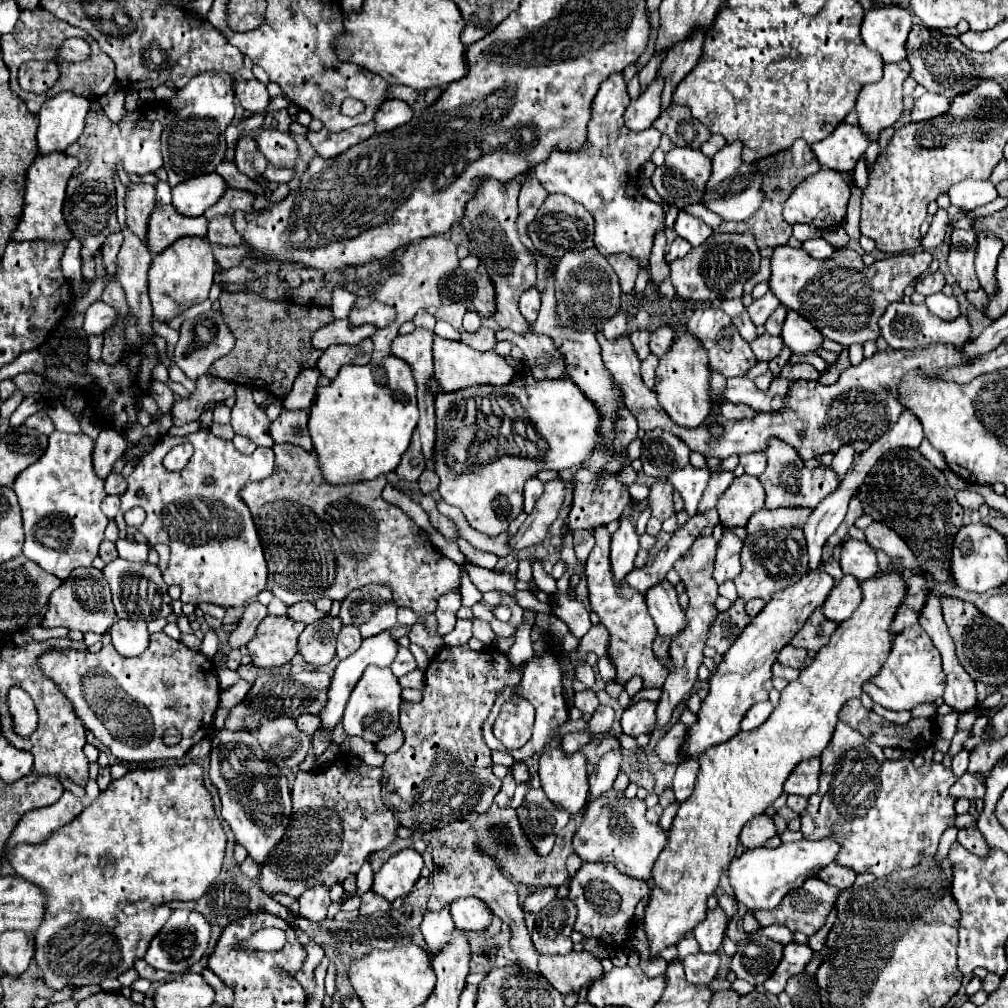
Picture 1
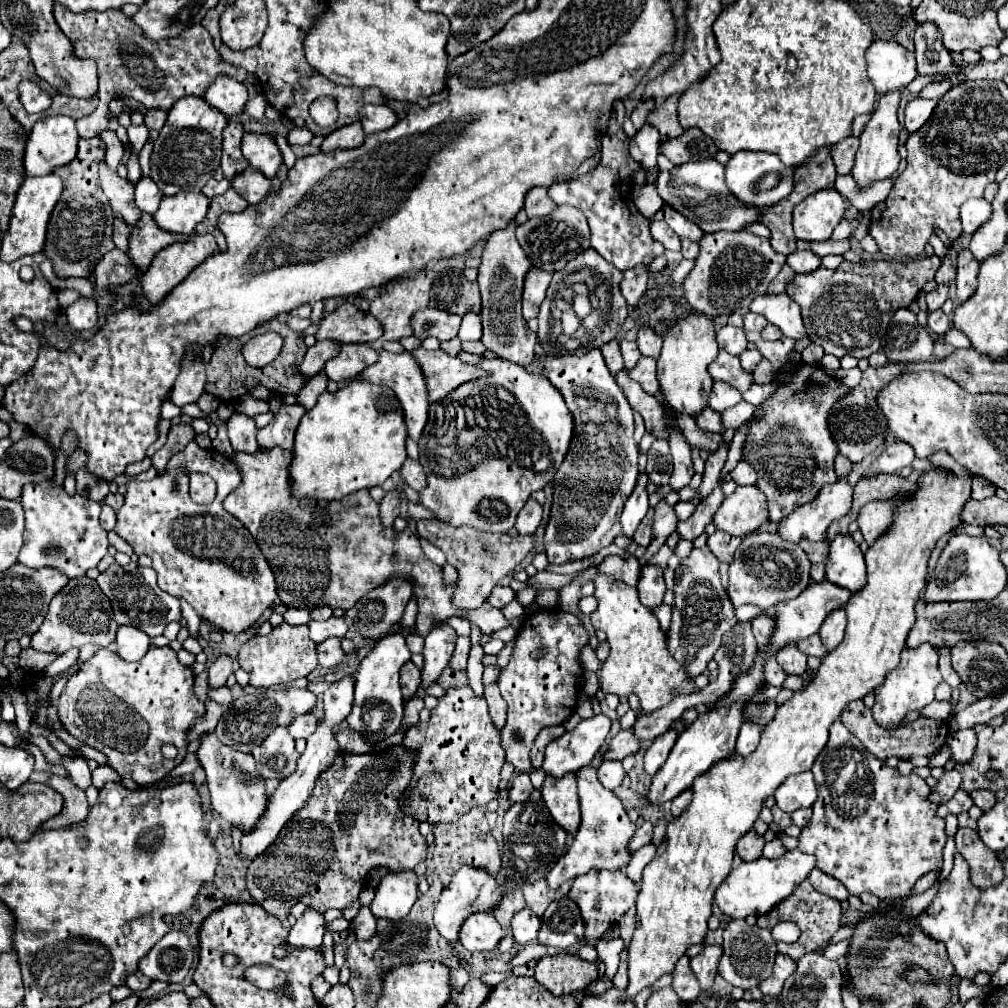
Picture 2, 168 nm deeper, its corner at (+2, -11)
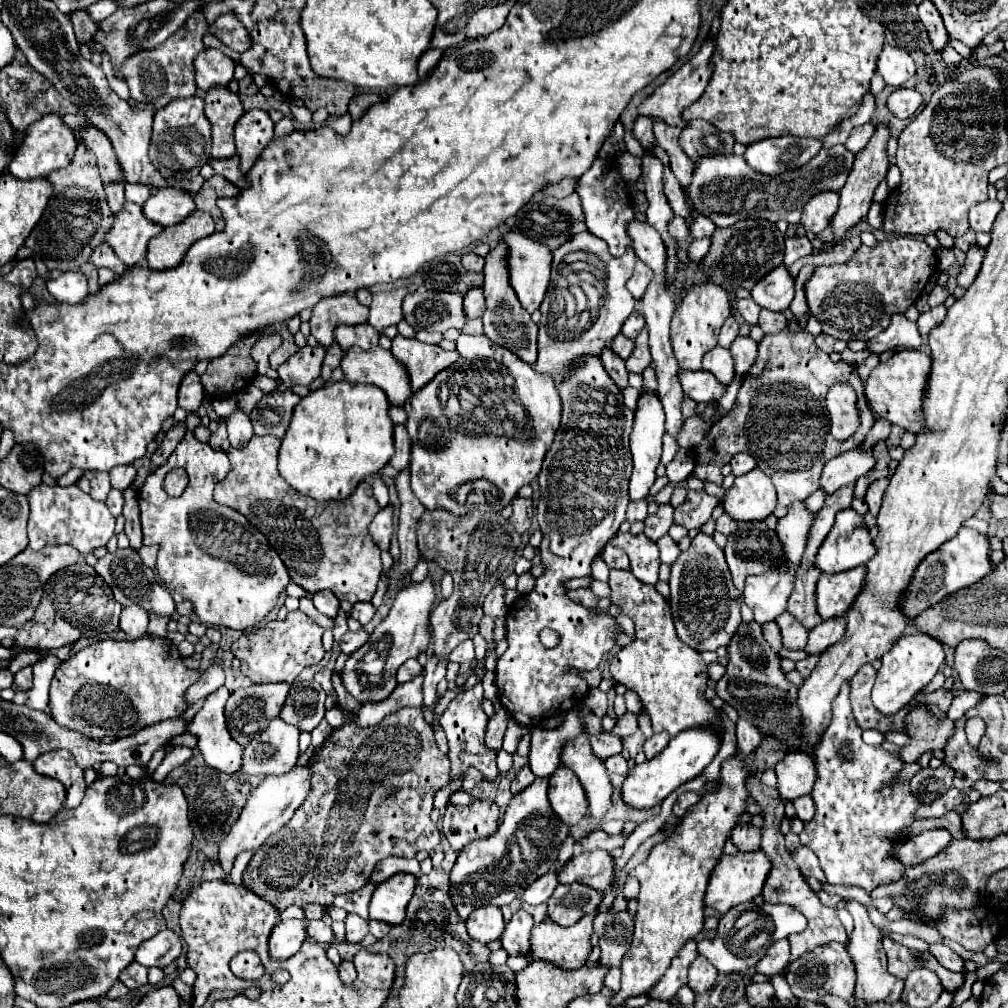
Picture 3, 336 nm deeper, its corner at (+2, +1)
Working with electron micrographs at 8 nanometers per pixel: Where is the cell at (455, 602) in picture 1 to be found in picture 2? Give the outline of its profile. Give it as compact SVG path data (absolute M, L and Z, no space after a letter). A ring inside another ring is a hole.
M440 625L434 627L428 635L426 635L426 645L424 645L424 667L422 667L422 685L424 689L430 687L432 683L436 683L442 675L442 671L448 667L448 661L454 653L454 645L456 645L456 631L448 625Z

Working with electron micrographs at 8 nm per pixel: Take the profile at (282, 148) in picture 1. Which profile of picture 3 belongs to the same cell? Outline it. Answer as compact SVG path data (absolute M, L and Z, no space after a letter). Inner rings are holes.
M264 109L246 111L234 127L240 169L246 173L256 163L262 149L274 139L274 123Z

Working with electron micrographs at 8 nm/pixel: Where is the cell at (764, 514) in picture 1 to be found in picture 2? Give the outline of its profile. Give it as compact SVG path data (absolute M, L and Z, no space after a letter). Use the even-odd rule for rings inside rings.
M846 479L826 485L810 505L800 505L780 521L780 535L792 543L798 543L800 539L822 541L830 523L850 511L852 493L854 487Z

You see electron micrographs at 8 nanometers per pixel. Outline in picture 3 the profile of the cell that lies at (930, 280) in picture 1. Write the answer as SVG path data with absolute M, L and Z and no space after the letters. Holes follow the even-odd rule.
M936 285L936 287L930 291L930 295L928 295L928 305L930 305L930 307L942 305L942 303L946 301L946 297L948 297L948 295L950 295L950 293L948 293L948 289L946 289L946 287Z

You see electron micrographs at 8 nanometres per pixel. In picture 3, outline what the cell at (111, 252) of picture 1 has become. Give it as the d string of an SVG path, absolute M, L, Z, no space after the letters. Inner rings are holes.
M108 243L98 245L98 247L94 249L90 261L92 261L96 267L108 267L108 269L112 269L112 271L118 273L118 275L122 275L122 273L126 271L126 265L116 257L114 249L112 249Z

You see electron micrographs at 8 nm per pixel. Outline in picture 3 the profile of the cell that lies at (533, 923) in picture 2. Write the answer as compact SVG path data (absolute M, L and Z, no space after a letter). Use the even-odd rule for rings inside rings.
M524 909L516 911L512 919L506 923L506 931L502 935L502 947L508 955L526 955L530 951L530 933L534 927L534 919Z

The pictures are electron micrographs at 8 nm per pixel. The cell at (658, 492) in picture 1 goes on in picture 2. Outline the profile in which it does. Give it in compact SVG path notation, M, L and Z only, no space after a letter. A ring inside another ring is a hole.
M660 501L656 505L656 513L654 513L654 525L652 525L652 543L646 549L646 555L639 559L641 566L646 565L652 555L658 553L658 549L666 543L666 539L676 531L676 513L674 507L670 507L666 501Z

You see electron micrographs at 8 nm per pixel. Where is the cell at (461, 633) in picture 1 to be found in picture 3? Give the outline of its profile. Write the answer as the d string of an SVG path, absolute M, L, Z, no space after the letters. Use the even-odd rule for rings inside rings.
M472 639L462 641L462 645L458 645L454 649L454 653L450 653L450 661L456 661L460 665L472 665L472 661L474 661L474 645L472 645Z

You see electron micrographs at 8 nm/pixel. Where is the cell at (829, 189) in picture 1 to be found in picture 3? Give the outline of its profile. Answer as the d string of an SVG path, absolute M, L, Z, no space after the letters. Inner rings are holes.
M822 191L814 195L802 209L802 225L810 233L822 233L838 209L838 191Z

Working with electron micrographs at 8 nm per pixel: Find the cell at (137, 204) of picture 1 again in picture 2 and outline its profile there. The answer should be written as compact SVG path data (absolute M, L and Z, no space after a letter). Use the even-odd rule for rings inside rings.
M104 161L100 163L100 181L102 181L102 191L108 197L112 211L118 213L126 223L134 225L142 213L134 205L134 183L130 183L126 177L120 177Z

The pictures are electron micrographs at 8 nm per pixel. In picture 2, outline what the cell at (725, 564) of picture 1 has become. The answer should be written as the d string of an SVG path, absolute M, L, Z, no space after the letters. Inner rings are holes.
M716 531L714 535L708 537L708 547L720 561L728 561L730 563L738 545L740 545L740 537L728 535L724 531Z

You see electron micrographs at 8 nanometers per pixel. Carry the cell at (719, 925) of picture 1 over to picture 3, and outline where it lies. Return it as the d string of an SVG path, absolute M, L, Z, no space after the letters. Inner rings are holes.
M698 955L688 969L688 987L694 993L710 991L716 983L716 977L718 977L718 971L714 969L714 965L710 965L710 961L706 957Z

